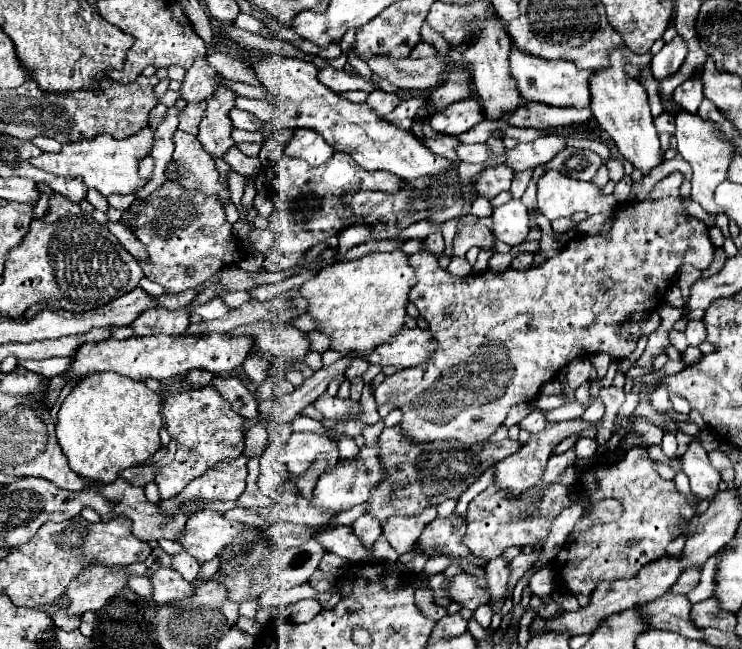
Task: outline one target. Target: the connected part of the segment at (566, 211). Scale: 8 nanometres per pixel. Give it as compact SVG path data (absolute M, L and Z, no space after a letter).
M546 172L538 180L538 208L548 218L570 218L576 212L608 214L616 208L614 196L600 196L600 188L592 182L578 182L560 172Z

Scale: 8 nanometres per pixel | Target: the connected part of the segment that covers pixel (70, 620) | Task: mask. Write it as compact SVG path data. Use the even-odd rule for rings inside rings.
M58 610L58 612L52 616L52 620L54 620L56 626L62 628L62 630L76 630L76 628L80 626L80 618L78 618L78 616L68 616L64 610Z

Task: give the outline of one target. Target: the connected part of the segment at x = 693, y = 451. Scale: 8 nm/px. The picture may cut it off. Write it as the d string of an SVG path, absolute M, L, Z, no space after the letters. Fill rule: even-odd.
M694 440L680 460L684 474L690 478L692 494L696 494L700 500L712 498L718 492L718 484L722 478L720 474L716 478L716 468L710 464L708 454L700 446L700 442Z

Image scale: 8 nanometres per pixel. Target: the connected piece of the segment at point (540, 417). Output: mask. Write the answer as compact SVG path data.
M534 410L534 412L530 412L522 422L518 422L518 428L522 428L522 430L528 430L528 432L538 432L538 430L542 430L546 426L546 418L544 418L544 412L542 410Z

